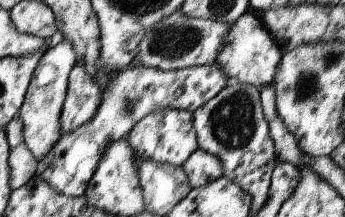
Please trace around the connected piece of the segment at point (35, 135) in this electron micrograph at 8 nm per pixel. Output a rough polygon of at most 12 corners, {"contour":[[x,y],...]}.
{"contour":[[70,40],[48,46],[20,108],[24,140],[42,163],[59,142]]}

